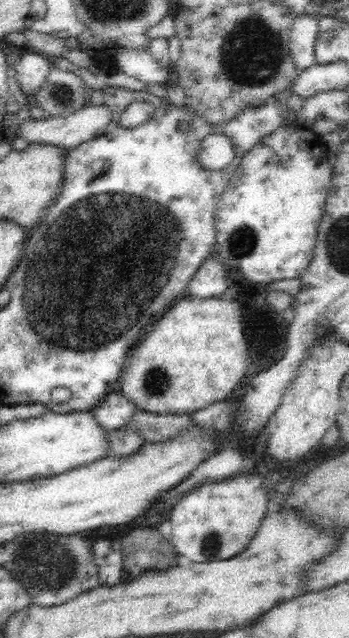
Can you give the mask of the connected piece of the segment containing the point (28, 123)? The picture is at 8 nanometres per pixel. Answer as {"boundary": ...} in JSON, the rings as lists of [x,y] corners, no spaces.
{"boundary":[[[90,103],[65,116],[46,116],[45,118],[41,118],[41,120],[29,117],[25,122],[21,123],[19,137],[25,138],[29,142],[57,145],[68,150],[79,146],[82,142],[87,142],[88,140],[97,138],[97,136],[101,136],[101,134],[105,134],[105,130],[107,130],[111,121],[112,114],[108,106]]]}

